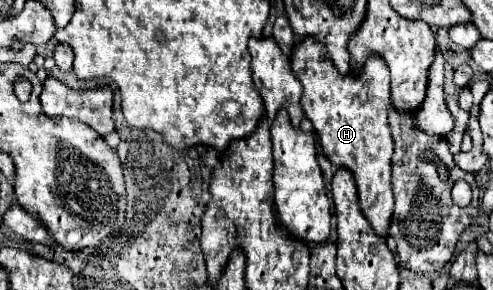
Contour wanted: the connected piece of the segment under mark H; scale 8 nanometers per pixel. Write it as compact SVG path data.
M304 38L302 42L296 44L290 62L296 78L304 88L300 98L302 110L314 126L324 156L336 168L348 168L352 172L364 218L370 222L370 226L378 236L388 238L390 220L394 212L390 186L390 158L394 152L394 142L388 126L388 106L390 106L388 66L378 56L372 56L366 62L360 78L356 78L354 74L340 76L324 44L312 38Z

